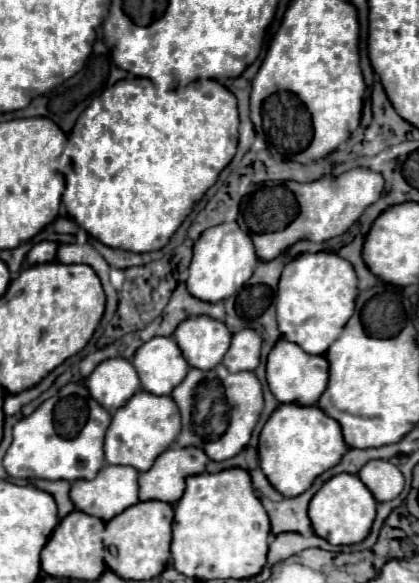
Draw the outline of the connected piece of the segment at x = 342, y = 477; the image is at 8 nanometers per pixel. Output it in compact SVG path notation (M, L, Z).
M339 473L323 483L323 487L315 493L309 505L309 519L313 531L327 539L331 545L351 545L359 543L369 535L369 529L375 519L377 501L367 489L367 485L351 473Z

